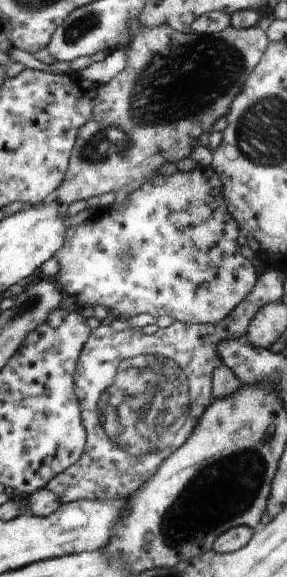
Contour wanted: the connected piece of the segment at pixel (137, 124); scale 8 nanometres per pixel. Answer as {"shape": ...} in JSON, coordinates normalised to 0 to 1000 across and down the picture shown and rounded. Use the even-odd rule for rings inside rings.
{"shape":[[[585,43],[495,47],[443,81],[446,113],[387,140],[334,147],[324,199],[275,224],[226,310],[178,340],[216,357],[279,345],[317,345],[359,334],[415,331],[456,314],[526,312],[575,282],[617,282],[659,274],[697,251],[704,231],[735,231],[742,215],[798,192],[805,175],[840,158],[861,133],[941,76],[906,43],[868,49],[812,45],[749,59],[655,59]]]}

